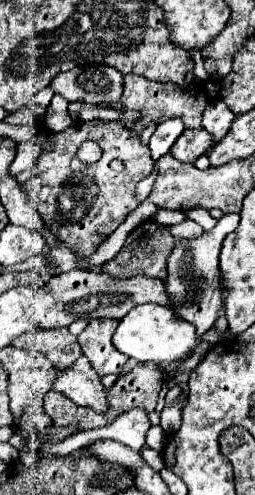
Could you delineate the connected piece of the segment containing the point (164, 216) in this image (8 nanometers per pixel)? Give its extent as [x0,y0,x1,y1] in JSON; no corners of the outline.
[152,210,188,226]

